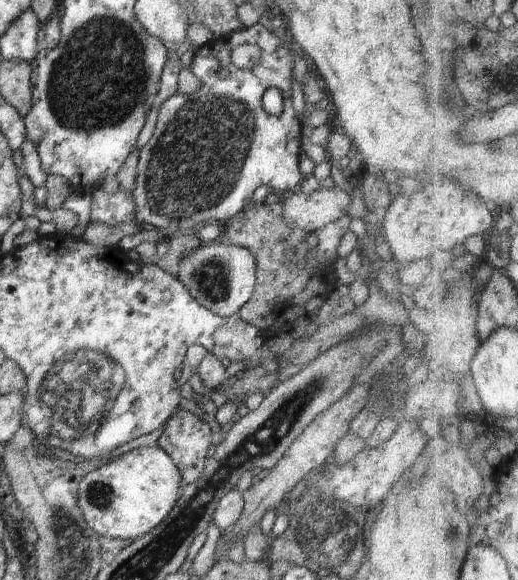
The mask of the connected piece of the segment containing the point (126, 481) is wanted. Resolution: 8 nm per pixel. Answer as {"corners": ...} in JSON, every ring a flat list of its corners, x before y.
{"corners":[[159,445,141,446,107,460,85,474,78,485,78,504,86,524,100,536,135,539,153,531,175,507,182,477]]}

